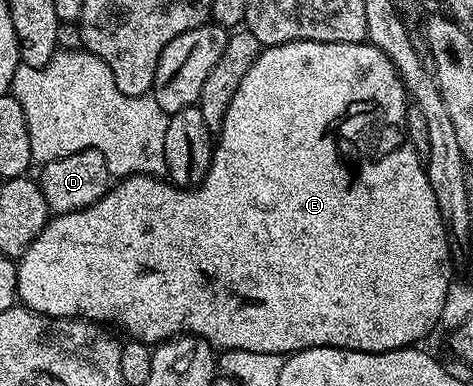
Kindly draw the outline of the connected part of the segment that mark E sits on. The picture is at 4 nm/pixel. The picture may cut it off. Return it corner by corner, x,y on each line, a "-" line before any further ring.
291,41
281,45
269,45
261,48
258,59
254,59
254,67
246,71
242,83
238,83
238,91
234,91
234,99
230,99
230,107
226,111
226,119
218,130
218,136
214,141
212,150
212,162
210,171
202,184
195,187
181,187
173,185
167,180
158,177
147,177
144,173
134,173
131,177
117,180
109,188
104,197
85,209
72,210
69,213
57,213
44,226
44,230
37,235
34,243
26,247
26,251
18,258
16,266
16,296
19,304
26,309
32,309
35,313
41,313
47,317
70,317
83,319
93,323
105,323
121,325
128,332
129,338
144,342
149,347
155,347
161,341
168,341
171,337
191,335
208,341
217,350
241,349
242,351
256,351
291,355
303,349
314,347
334,347
335,349
353,349
363,353
385,353
395,349
406,349
420,343
420,340
440,325
442,307
446,303
448,287
453,280
452,252
448,246
446,227
442,223
442,215
438,212
438,202
434,200
434,190
430,187
430,179
422,154
413,147
408,138
408,106
410,98
404,90
404,79
398,75
394,63
378,47
374,47
368,41
358,43
318,43
317,41

